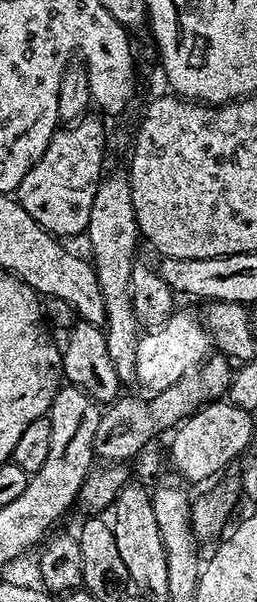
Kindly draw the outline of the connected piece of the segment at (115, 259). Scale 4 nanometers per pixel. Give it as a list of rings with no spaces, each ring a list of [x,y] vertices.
[[[124,168],[117,169],[114,173],[106,172],[102,176],[99,187],[95,191],[95,203],[91,203],[91,219],[87,230],[89,237],[89,249],[93,252],[91,264],[97,272],[99,279],[99,291],[103,291],[103,303],[105,304],[105,339],[107,341],[107,355],[111,355],[111,363],[115,365],[115,371],[123,383],[136,382],[135,375],[135,347],[139,336],[139,326],[135,319],[133,300],[129,294],[131,283],[131,271],[135,264],[133,256],[137,253],[137,241],[139,242],[139,230],[135,219],[135,203],[131,199],[131,183],[129,174]]]

